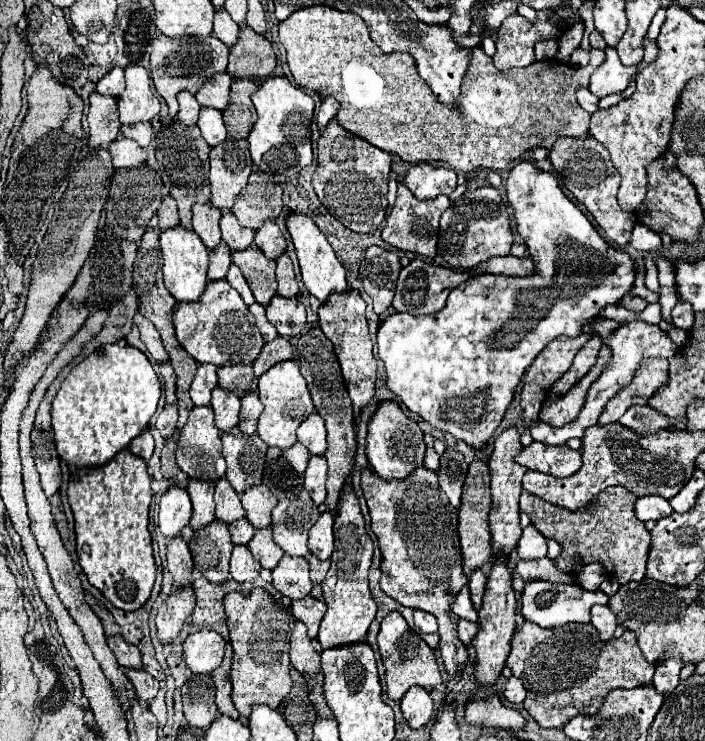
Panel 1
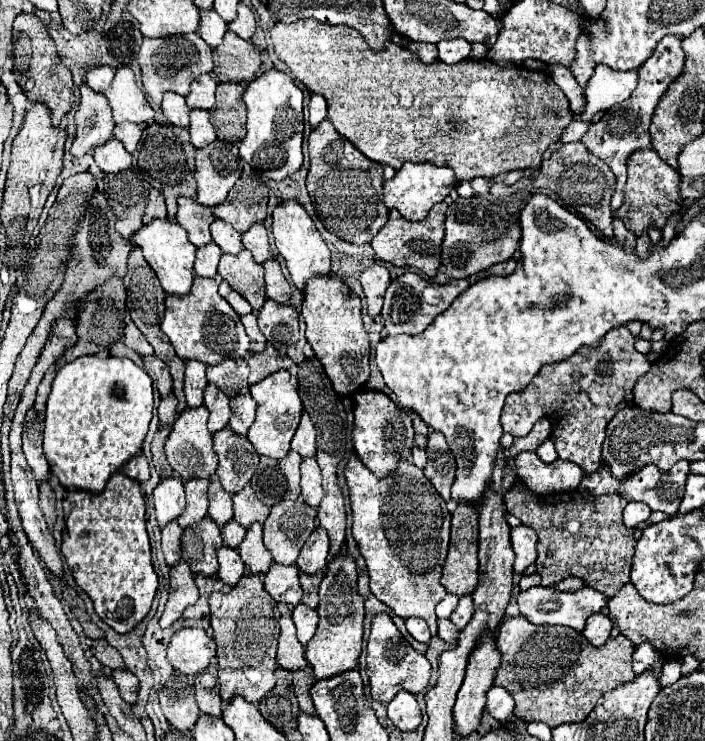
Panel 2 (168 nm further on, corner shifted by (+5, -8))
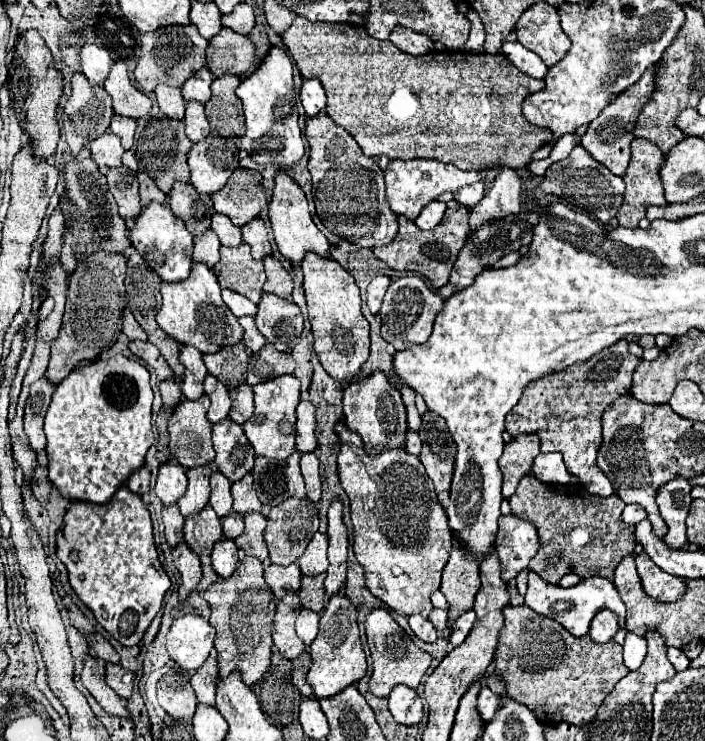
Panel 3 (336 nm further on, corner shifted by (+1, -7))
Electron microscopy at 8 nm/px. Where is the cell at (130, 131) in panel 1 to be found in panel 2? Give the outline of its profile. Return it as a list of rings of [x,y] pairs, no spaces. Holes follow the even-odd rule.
[[[123,122],[123,124],[115,124],[115,130],[113,130],[113,136],[117,140],[123,142],[125,150],[127,152],[133,152],[139,144],[139,138],[141,138],[141,128],[133,122]]]

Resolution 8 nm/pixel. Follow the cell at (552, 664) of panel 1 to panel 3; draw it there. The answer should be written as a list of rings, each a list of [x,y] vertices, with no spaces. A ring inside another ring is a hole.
[[[507,605],[503,609],[503,615],[505,615],[505,625],[501,629],[499,645],[495,651],[493,675],[497,675],[505,683],[507,695],[517,703],[525,703],[543,725],[551,725],[553,721],[587,725],[597,715],[599,705],[611,693],[617,681],[629,675],[629,669],[623,665],[623,647],[613,639],[603,645],[597,645],[589,635],[575,637],[565,627],[561,627],[555,619],[541,617],[525,605],[519,607]]]

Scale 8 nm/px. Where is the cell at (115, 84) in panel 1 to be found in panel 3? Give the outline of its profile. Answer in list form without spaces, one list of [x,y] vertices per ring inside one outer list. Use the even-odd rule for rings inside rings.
[[[85,45],[81,49],[79,59],[81,59],[81,67],[83,67],[83,73],[89,79],[89,83],[103,85],[103,81],[107,79],[109,71],[111,71],[111,65],[113,65],[109,53],[97,45]]]

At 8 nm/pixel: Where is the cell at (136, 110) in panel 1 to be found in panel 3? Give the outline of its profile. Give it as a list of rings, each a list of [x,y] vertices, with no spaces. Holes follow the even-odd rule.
[[[117,61],[111,67],[111,73],[107,77],[107,93],[113,99],[113,109],[117,115],[141,119],[147,117],[151,111],[151,99],[137,87],[133,87],[127,65],[123,61]]]

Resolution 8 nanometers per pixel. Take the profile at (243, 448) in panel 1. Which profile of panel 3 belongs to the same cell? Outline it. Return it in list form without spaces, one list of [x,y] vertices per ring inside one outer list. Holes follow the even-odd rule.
[[[223,419],[213,425],[213,447],[215,465],[231,481],[241,481],[255,463],[255,451],[243,433],[243,427],[231,419]]]

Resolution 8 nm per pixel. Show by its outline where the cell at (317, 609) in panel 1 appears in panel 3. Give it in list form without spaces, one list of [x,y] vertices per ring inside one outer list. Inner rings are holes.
[[[301,609],[299,617],[297,617],[297,623],[295,623],[295,629],[297,629],[299,639],[305,645],[311,645],[311,641],[317,637],[317,625],[319,625],[319,615],[315,611]]]

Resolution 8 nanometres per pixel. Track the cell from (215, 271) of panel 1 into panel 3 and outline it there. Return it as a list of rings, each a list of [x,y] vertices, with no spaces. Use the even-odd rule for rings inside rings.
[[[207,231],[205,235],[195,237],[195,251],[193,251],[193,261],[195,263],[205,263],[207,267],[215,267],[219,261],[219,237],[213,231]]]

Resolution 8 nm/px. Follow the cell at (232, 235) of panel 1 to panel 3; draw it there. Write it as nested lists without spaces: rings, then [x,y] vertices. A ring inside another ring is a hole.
[[[213,215],[211,221],[213,221],[211,229],[217,233],[219,241],[221,241],[225,247],[237,247],[237,245],[243,243],[243,239],[241,239],[241,229],[235,227],[229,217],[225,217],[225,215]]]

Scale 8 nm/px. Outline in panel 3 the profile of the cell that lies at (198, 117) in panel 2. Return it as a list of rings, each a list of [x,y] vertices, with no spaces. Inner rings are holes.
[[[197,101],[187,103],[187,111],[185,111],[185,135],[193,141],[199,143],[209,135],[209,123],[205,117],[205,107]]]

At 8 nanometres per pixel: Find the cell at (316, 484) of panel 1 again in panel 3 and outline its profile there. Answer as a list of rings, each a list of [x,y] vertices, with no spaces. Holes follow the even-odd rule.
[[[303,453],[301,455],[301,471],[303,471],[303,477],[305,477],[305,483],[307,483],[307,497],[311,501],[319,501],[321,499],[321,469],[319,469],[319,459],[315,453]]]

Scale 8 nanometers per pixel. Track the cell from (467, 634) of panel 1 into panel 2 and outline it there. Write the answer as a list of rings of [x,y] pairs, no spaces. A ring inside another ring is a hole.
[[[439,618],[439,620],[437,620],[437,634],[439,634],[441,640],[445,640],[445,642],[449,642],[449,644],[457,644],[459,632],[457,632],[457,628],[455,628],[455,624],[453,624],[451,620]]]

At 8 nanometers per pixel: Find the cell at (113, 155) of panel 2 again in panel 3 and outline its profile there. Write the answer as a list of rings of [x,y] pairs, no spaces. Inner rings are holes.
[[[111,131],[91,141],[89,147],[99,167],[121,167],[121,155],[125,153],[125,149],[121,147],[121,139],[117,139],[117,135],[113,135]]]

